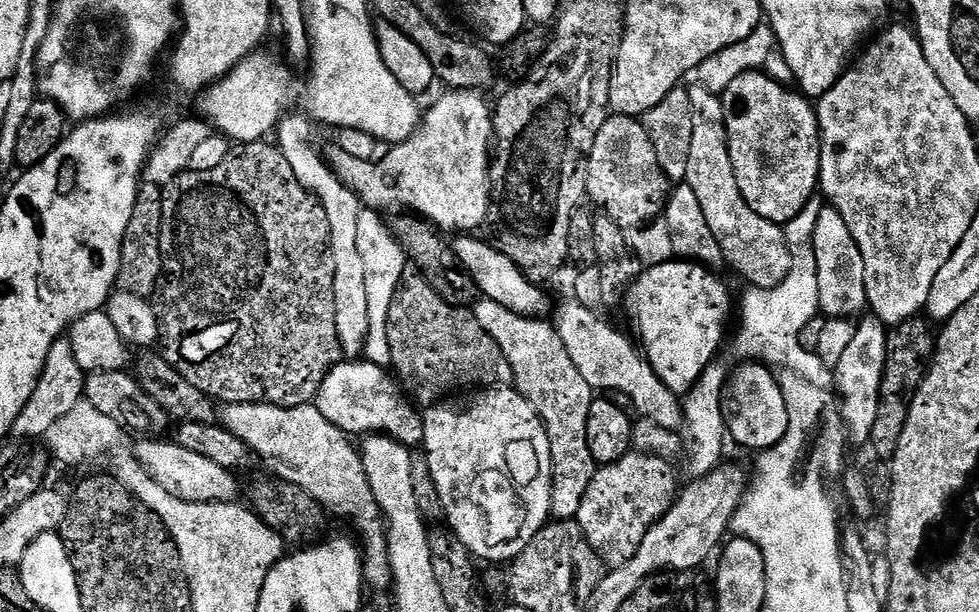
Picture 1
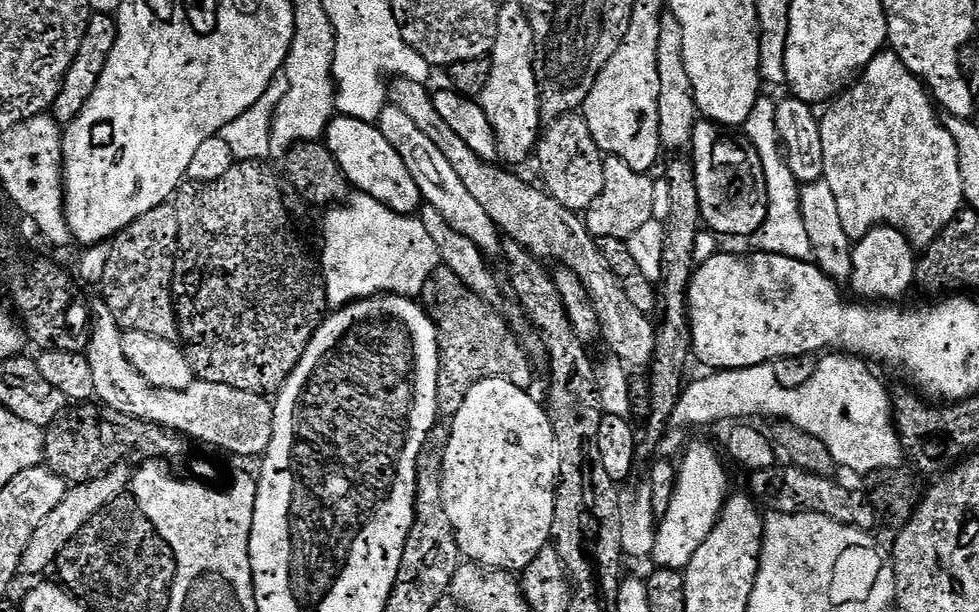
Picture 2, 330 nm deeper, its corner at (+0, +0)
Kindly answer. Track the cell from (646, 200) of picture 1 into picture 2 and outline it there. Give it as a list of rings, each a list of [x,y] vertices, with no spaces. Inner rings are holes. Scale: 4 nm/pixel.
[[[579,111],[571,112],[551,121],[541,131],[534,153],[534,160],[540,163],[540,176],[544,179],[545,185],[543,184],[543,187],[548,195],[554,197],[562,206],[566,206],[566,210],[577,214],[587,213],[588,207],[602,194],[604,189],[604,157],[605,153],[601,152],[598,142],[594,142],[594,138],[590,134],[590,126],[584,121],[583,115]]]

